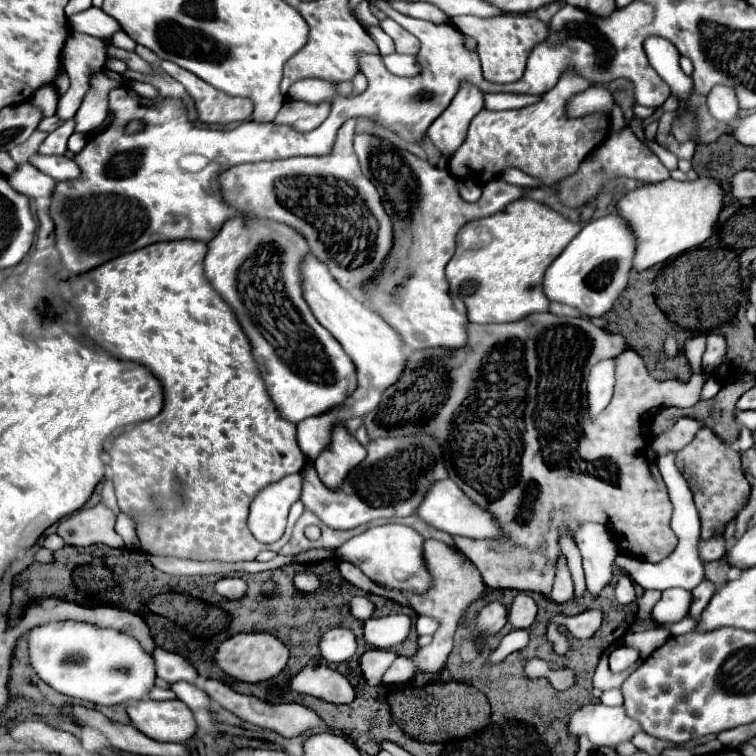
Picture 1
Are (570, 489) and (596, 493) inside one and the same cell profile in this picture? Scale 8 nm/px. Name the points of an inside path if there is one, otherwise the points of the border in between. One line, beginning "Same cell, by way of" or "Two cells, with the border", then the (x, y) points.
Same cell, by way of (583, 491)

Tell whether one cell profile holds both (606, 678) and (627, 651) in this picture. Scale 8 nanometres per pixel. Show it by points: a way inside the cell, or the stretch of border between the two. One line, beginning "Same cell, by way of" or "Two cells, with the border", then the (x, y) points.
Two cells, with the border (608, 654), (610, 670), (617, 673), (626, 671), (634, 662), (639, 661), (641, 657)

